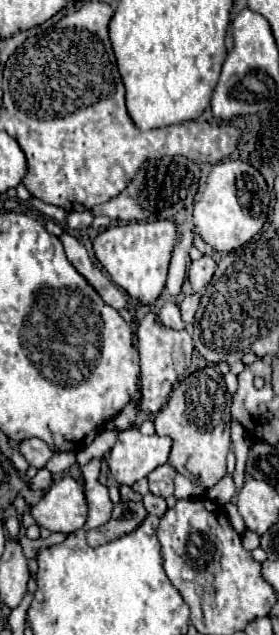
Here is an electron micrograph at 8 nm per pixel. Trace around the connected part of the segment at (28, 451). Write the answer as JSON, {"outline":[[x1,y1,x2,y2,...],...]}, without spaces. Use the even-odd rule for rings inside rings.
{"outline":[[26,439,18,445,18,451,28,459,32,467,44,467,46,461,54,455,54,451,40,439]]}

